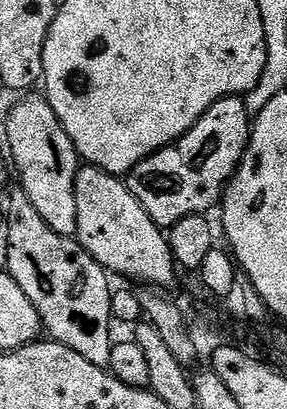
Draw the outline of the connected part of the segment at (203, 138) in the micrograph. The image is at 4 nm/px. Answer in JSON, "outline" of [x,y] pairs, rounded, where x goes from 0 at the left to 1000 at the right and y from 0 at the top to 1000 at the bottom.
{"outline":[[[850,235],[763,242],[690,291],[679,311],[666,311],[666,320],[641,325],[603,355],[585,355],[582,362],[557,364],[551,374],[498,389],[498,399],[484,399],[456,416],[443,428],[456,477],[484,487],[498,516],[526,526],[526,535],[564,565],[599,560],[610,545],[624,545],[624,535],[725,523],[732,518],[725,511],[742,499],[753,504],[780,484],[798,445],[812,440],[840,391],[854,386],[854,362],[868,355],[871,323],[875,279],[854,259]]]}

